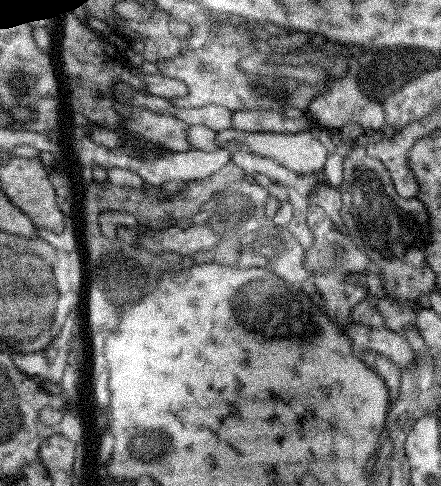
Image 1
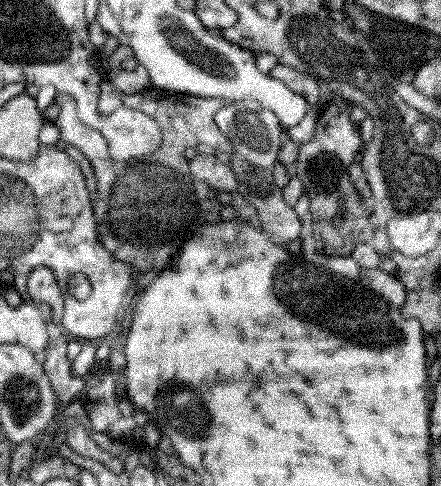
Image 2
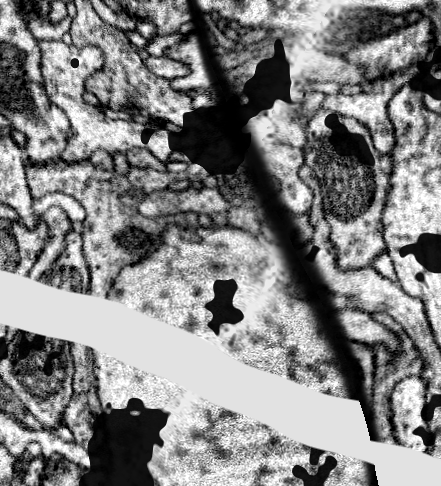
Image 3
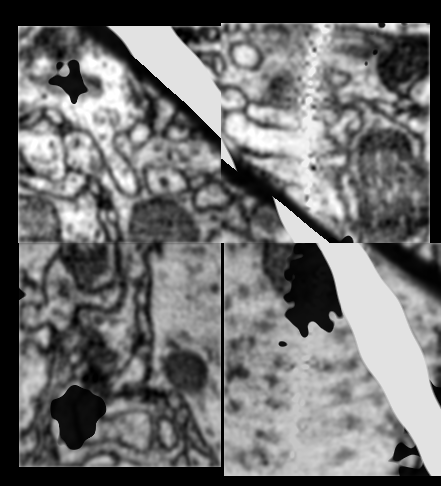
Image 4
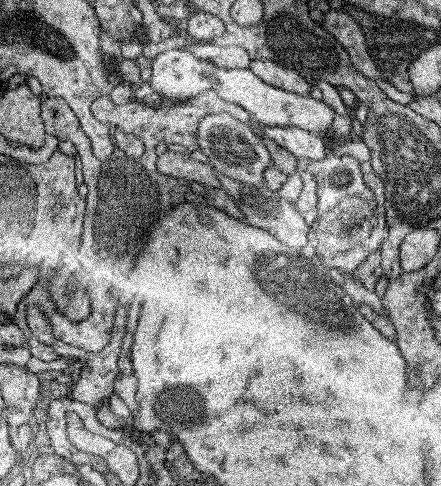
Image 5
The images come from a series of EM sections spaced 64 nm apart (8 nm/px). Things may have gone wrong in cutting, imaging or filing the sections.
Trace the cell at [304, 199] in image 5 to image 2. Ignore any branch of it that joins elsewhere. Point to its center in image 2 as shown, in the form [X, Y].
[302, 208]

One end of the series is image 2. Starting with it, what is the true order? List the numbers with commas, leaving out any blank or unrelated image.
2, 5, 4, 1, 3

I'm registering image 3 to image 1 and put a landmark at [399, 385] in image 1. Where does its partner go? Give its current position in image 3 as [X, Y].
[371, 351]

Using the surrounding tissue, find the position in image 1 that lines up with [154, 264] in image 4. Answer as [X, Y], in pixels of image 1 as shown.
[119, 351]

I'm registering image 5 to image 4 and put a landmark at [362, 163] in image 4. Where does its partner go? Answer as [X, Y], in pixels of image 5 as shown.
[382, 153]

